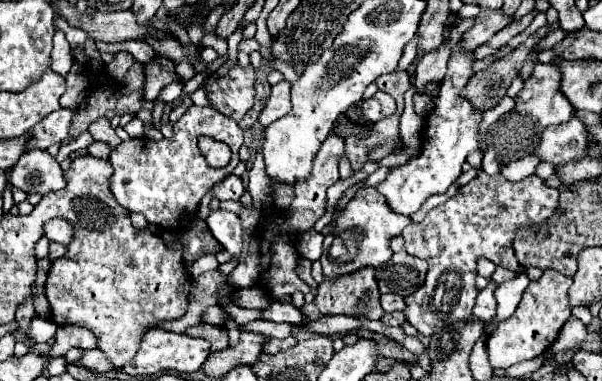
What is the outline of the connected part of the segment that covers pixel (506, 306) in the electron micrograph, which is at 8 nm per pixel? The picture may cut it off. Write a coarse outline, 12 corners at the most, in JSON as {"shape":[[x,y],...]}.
{"shape":[[529,277],[515,279],[497,285],[497,317],[487,327],[491,333],[515,313]]}

